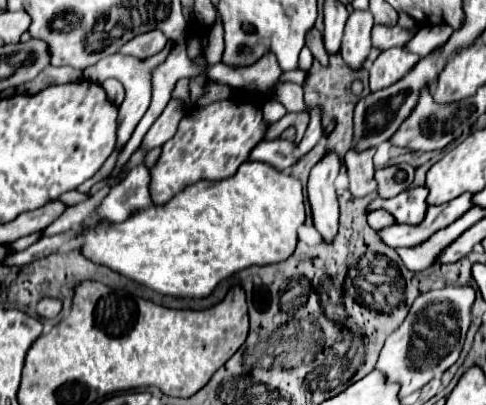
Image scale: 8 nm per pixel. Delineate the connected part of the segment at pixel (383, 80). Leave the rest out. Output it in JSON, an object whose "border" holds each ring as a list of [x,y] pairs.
{"border":[[[393,47],[381,51],[381,55],[373,61],[369,69],[369,87],[371,91],[379,91],[397,83],[405,77],[419,61],[419,55],[411,53],[407,47]]]}

